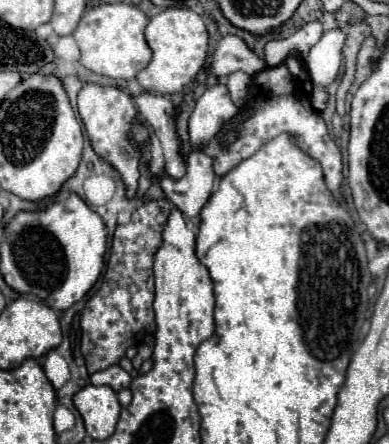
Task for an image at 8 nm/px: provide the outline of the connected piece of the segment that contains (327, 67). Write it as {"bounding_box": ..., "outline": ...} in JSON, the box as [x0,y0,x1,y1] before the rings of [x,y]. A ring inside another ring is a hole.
{"bounding_box":[305,29,345,85],"outline":[[[335,29],[333,35],[323,35],[319,43],[311,47],[305,63],[315,83],[329,85],[331,81],[335,81],[343,62],[343,45],[345,33],[341,29]]]}

